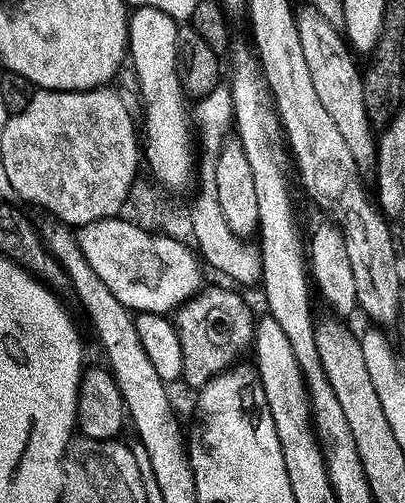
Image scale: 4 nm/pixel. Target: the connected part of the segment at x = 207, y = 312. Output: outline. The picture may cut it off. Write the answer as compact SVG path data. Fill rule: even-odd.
M207 286L175 310L174 322L183 352L181 378L192 389L199 389L216 374L235 364L239 360L238 355L249 348L254 338L256 315L234 290Z

